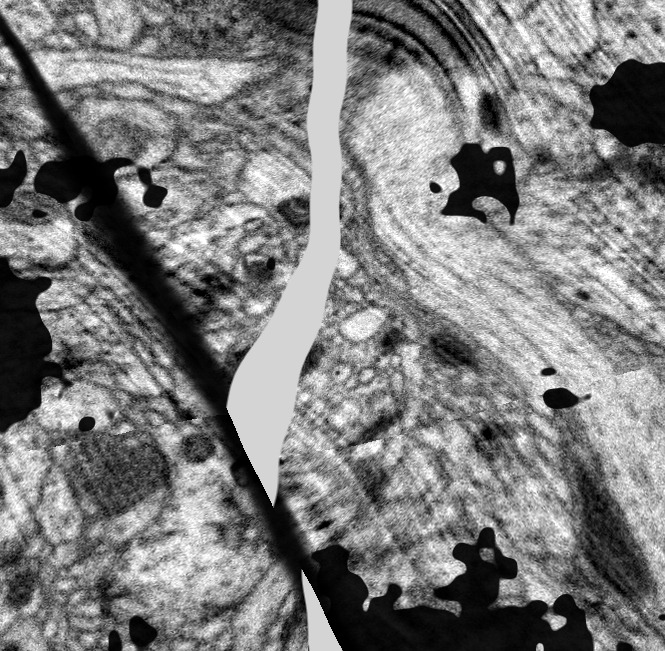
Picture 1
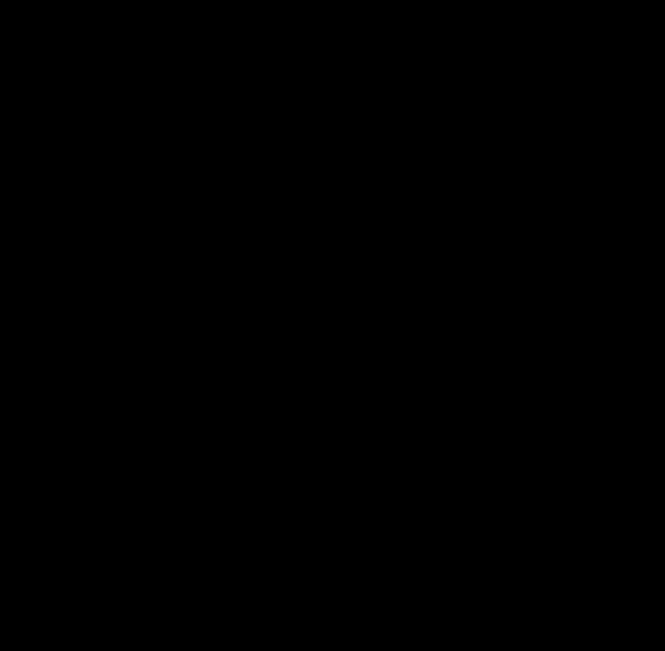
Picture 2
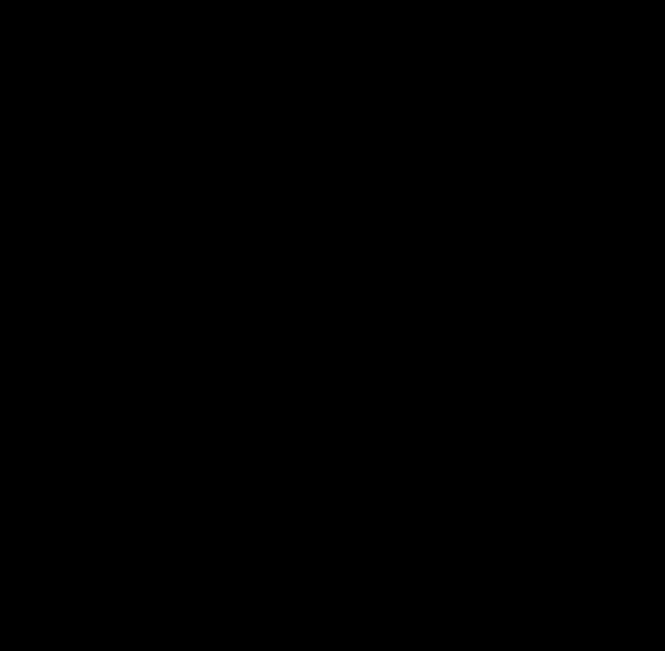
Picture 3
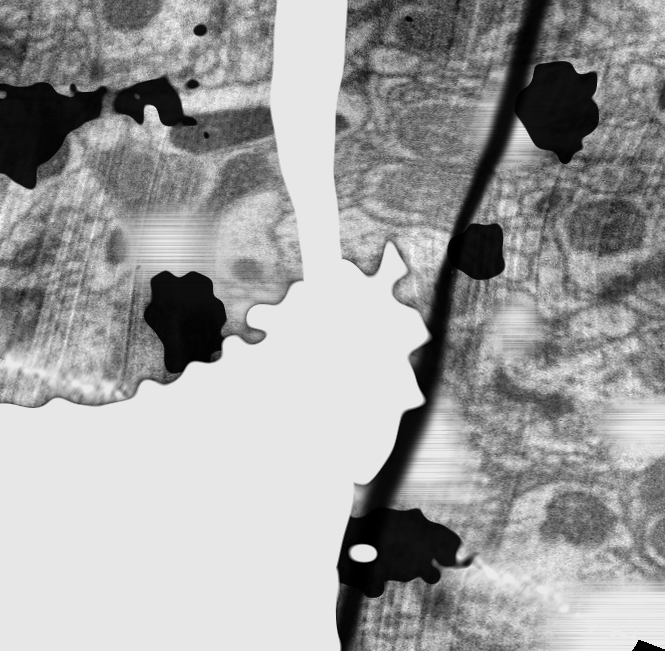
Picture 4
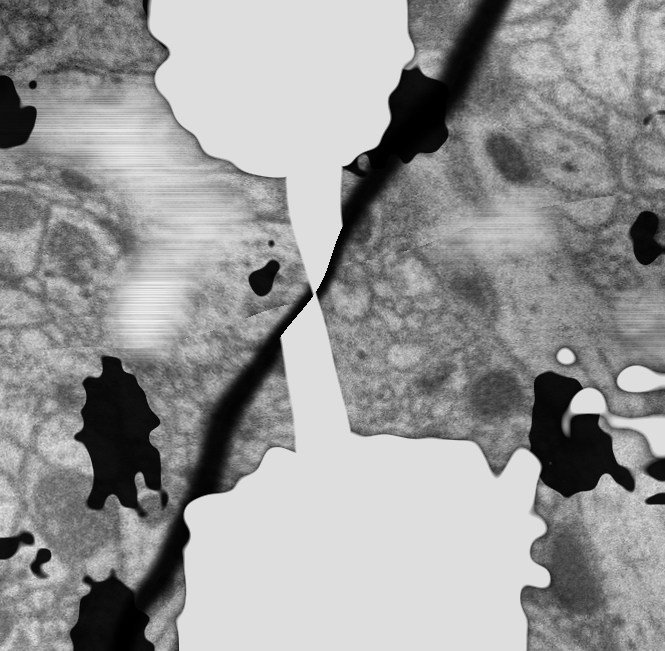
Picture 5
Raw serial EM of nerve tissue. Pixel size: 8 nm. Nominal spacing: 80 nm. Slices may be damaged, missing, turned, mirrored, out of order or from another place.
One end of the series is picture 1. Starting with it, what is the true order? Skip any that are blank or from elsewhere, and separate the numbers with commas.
1, 5, 4

